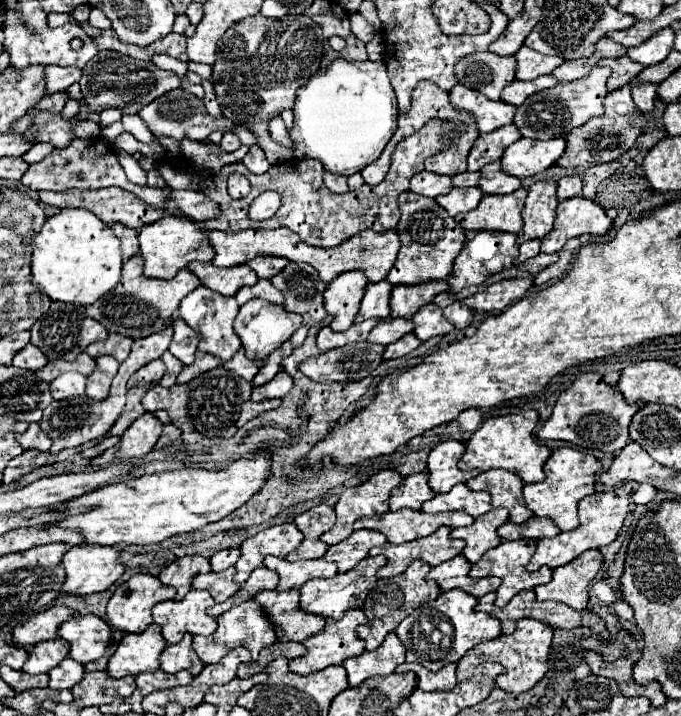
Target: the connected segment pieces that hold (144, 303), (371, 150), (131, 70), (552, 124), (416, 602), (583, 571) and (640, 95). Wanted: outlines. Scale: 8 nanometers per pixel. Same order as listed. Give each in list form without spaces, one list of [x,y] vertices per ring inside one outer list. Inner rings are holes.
[[[135,254],[123,264],[123,274],[115,290],[105,294],[105,298],[99,298],[97,302],[89,304],[87,316],[101,322],[107,328],[107,332],[115,332],[115,334],[123,334],[131,338],[143,338],[143,336],[155,334],[157,330],[163,330],[165,324],[171,322],[171,316],[175,314],[179,302],[193,288],[197,288],[197,284],[201,284],[199,278],[187,268],[179,270],[177,276],[171,280],[145,278],[141,274],[141,256]]]
[[[333,60],[331,66],[319,70],[317,74],[313,74],[309,78],[309,82],[297,92],[297,96],[315,96],[315,116],[313,116],[313,108],[303,108],[301,116],[295,118],[295,126],[293,132],[289,132],[295,150],[299,154],[299,158],[315,158],[323,164],[323,168],[327,172],[333,174],[345,174],[351,176],[355,172],[361,172],[369,162],[375,162],[379,158],[379,154],[383,152],[385,144],[389,142],[389,138],[393,136],[393,130],[397,128],[397,100],[395,100],[395,92],[391,88],[391,82],[387,78],[387,70],[385,70],[385,62],[349,62],[349,60]],[[321,80],[329,80],[329,100],[325,100],[325,96],[321,96],[321,92],[325,92],[325,82]]]
[[[101,50],[95,58],[91,58],[81,76],[81,92],[85,102],[93,110],[105,108],[119,108],[123,114],[137,114],[145,104],[153,102],[155,98],[181,88],[181,78],[169,70],[157,70],[151,62],[143,62],[113,50]],[[95,86],[95,92],[91,90]]]
[[[595,66],[587,76],[579,80],[557,84],[553,88],[535,92],[517,108],[517,114],[515,114],[517,128],[521,130],[523,136],[535,138],[535,140],[551,140],[551,138],[567,136],[569,130],[573,130],[575,126],[583,126],[589,118],[603,114],[605,110],[603,100],[609,92],[607,90],[609,74],[611,72],[605,66]]]
[[[415,560],[407,566],[407,570],[403,574],[389,578],[389,580],[377,580],[375,588],[367,594],[367,600],[363,606],[363,612],[367,616],[367,624],[359,626],[359,630],[357,630],[359,638],[365,640],[365,650],[375,650],[383,642],[383,638],[399,626],[399,622],[403,618],[407,618],[421,604],[439,596],[441,588],[433,580],[427,580],[429,570],[431,570],[429,564]]]
[[[587,550],[585,554],[577,556],[573,562],[555,568],[553,578],[549,584],[537,586],[535,594],[539,602],[557,600],[575,610],[587,608],[587,586],[595,578],[597,570],[603,564],[603,556],[599,550]]]
[[[635,84],[633,86],[633,102],[643,114],[649,114],[653,110],[657,96],[657,86],[655,84]]]

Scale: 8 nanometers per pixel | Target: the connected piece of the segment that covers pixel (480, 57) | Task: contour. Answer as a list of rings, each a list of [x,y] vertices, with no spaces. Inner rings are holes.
[[[475,52],[455,66],[461,84],[485,94],[489,100],[499,100],[505,86],[515,80],[515,56],[497,56],[493,52]]]

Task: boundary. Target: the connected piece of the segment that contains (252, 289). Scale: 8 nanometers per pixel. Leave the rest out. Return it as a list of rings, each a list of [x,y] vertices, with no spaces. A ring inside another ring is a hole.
[[[259,280],[253,286],[243,286],[243,290],[237,290],[237,294],[233,298],[237,300],[239,306],[243,306],[251,298],[261,298],[261,300],[267,300],[271,304],[283,304],[281,292],[275,286],[271,286],[269,280]]]

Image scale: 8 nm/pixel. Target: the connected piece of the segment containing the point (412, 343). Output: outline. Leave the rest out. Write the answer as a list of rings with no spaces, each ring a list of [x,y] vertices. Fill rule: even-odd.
[[[409,332],[409,334],[405,334],[403,338],[399,338],[397,342],[393,342],[393,344],[389,344],[389,346],[385,346],[385,352],[383,352],[383,358],[401,358],[401,356],[405,356],[405,354],[409,354],[411,350],[415,350],[417,346],[421,344],[421,340],[419,338],[415,338],[415,334],[413,332]]]

